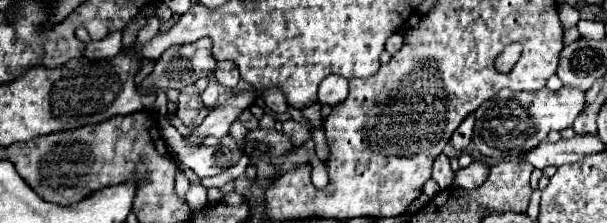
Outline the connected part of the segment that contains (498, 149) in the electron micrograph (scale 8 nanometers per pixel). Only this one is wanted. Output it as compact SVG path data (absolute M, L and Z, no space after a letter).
M547 87L539 91L511 91L501 89L493 99L485 101L485 111L477 111L473 143L485 157L513 157L533 151L539 143L547 139L549 131L563 131L573 127L577 115L585 109L585 91L577 87L561 87L559 91L549 91Z

